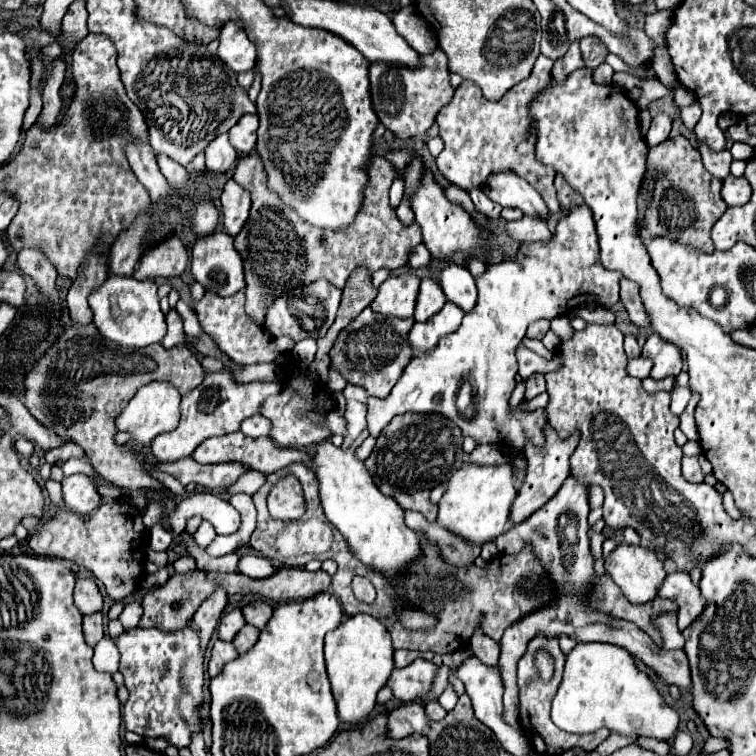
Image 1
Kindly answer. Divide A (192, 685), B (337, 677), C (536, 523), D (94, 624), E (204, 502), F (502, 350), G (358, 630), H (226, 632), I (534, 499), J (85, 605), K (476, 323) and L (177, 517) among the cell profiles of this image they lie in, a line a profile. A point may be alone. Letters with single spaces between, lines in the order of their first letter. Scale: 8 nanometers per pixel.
A
B G
C
D
E L
F K
H
I
J

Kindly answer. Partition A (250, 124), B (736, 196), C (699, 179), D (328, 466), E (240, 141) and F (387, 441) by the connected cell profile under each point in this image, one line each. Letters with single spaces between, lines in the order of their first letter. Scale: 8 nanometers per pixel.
A E
B
C
D
F

